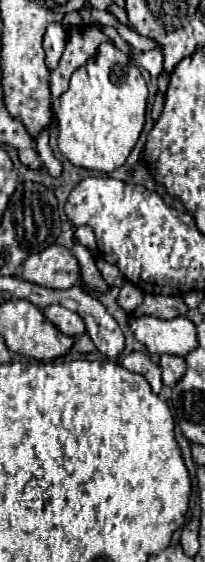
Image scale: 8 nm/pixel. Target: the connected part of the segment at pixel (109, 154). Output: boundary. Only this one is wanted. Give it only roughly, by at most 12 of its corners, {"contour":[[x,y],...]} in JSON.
{"contour":[[111,41],[71,75],[59,151],[111,173],[145,123],[147,85]]}

